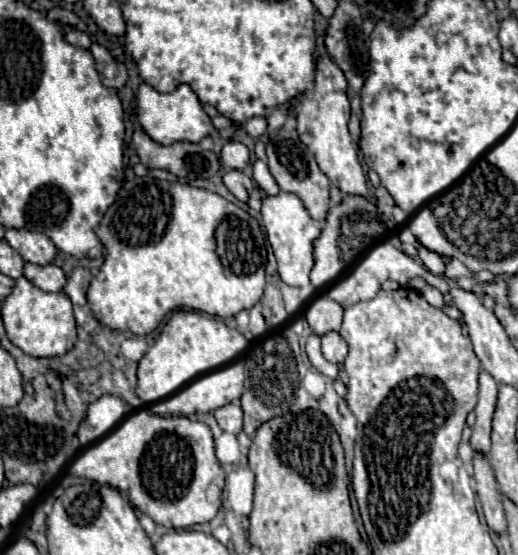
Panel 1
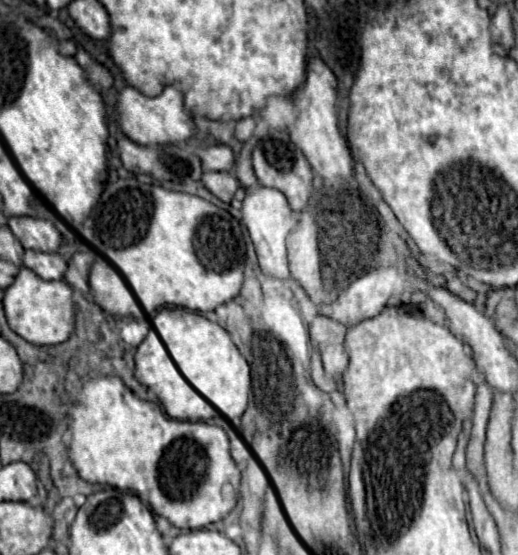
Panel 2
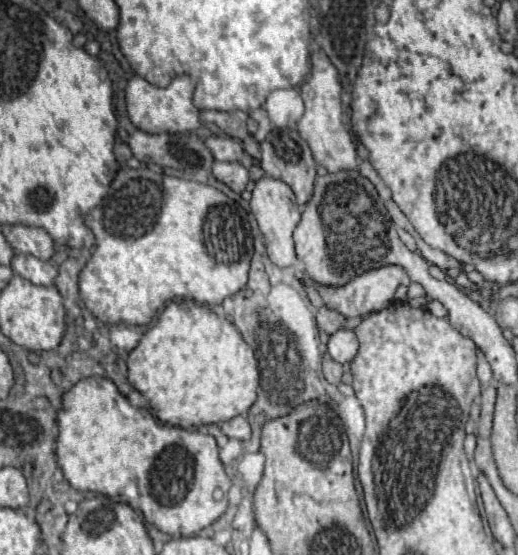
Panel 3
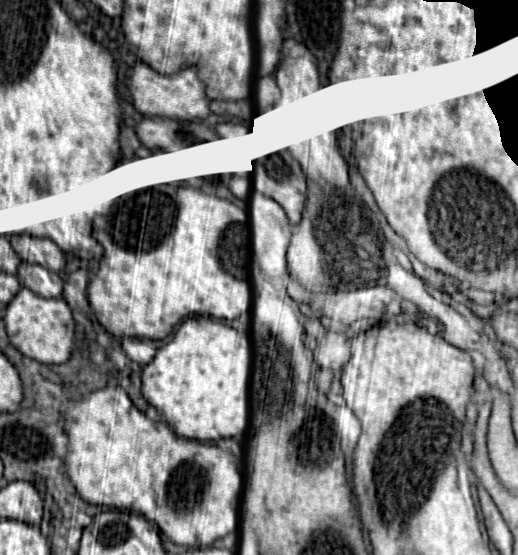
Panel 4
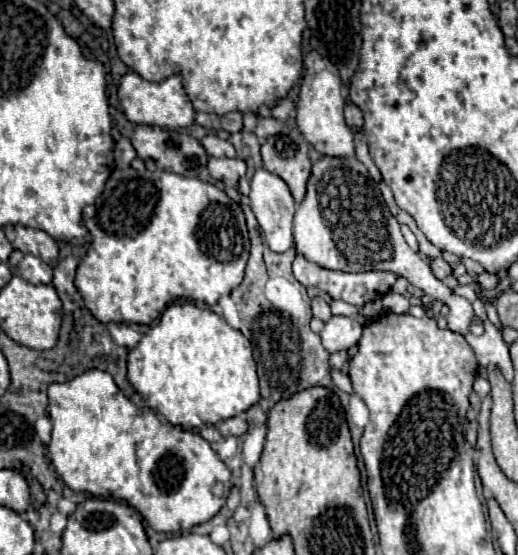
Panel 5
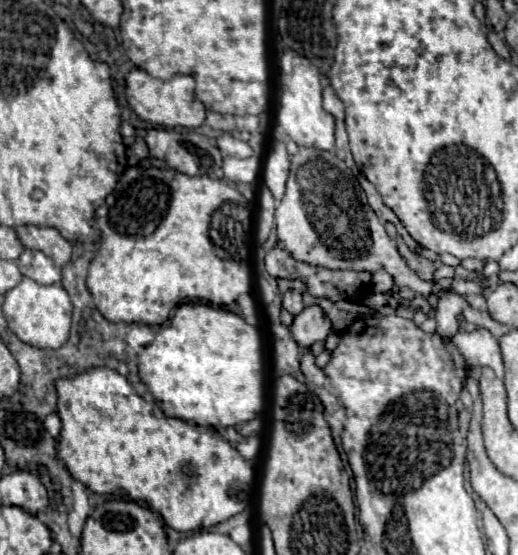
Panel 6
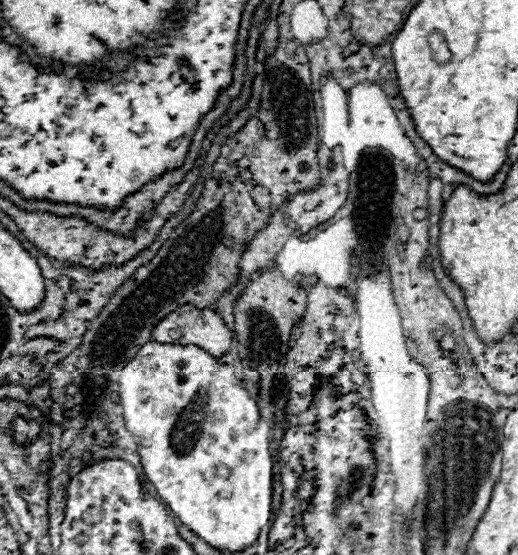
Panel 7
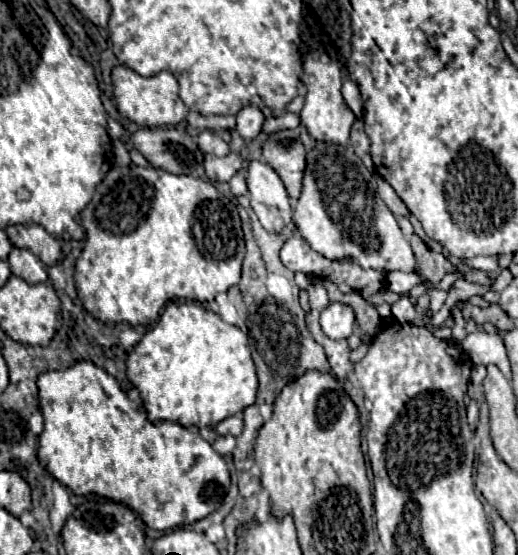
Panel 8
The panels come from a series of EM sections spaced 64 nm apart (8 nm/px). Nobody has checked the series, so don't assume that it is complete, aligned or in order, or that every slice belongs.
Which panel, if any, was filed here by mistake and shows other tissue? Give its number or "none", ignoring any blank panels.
7

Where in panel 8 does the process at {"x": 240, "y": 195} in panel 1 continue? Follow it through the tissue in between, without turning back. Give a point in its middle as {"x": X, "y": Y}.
{"x": 216, "y": 169}

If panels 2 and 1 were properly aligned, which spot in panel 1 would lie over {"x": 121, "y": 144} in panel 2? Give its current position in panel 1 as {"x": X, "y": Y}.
{"x": 136, "y": 140}

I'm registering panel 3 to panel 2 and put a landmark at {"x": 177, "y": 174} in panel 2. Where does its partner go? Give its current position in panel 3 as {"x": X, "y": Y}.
{"x": 189, "y": 164}

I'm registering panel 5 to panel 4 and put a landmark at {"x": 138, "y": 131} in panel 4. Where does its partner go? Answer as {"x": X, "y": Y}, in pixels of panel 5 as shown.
{"x": 131, "y": 142}

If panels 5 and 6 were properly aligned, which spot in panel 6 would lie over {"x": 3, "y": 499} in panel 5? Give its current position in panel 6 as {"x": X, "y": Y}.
{"x": 19, "y": 500}

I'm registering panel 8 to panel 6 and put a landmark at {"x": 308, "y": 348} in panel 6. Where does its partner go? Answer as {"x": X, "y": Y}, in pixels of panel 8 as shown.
{"x": 337, "y": 349}

